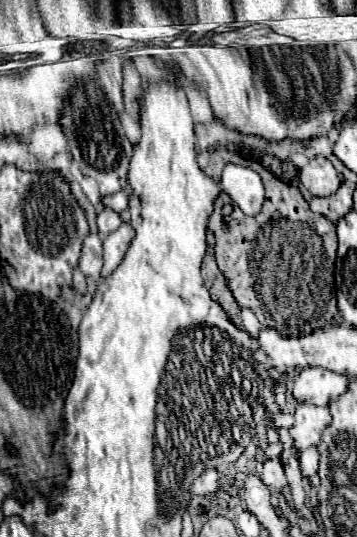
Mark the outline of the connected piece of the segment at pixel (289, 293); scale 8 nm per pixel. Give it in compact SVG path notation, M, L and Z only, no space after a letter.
M217 148L211 152L209 164L205 168L205 174L213 180L219 180L219 172L225 164L241 164L253 168L265 184L267 198L263 204L263 210L257 216L245 216L239 208L233 210L229 216L229 230L223 232L223 236L215 236L215 260L219 270L223 272L227 280L227 288L231 290L235 302L241 308L249 308L255 312L257 320L267 326L275 328L285 338L297 338L307 336L319 328L325 328L331 324L331 320L339 314L337 298L335 298L335 256L337 256L337 234L335 224L313 214L309 210L309 204L301 196L301 192L285 182L281 182L277 176L273 176L267 168L263 168L259 162L245 160L235 152L229 152L227 148Z

